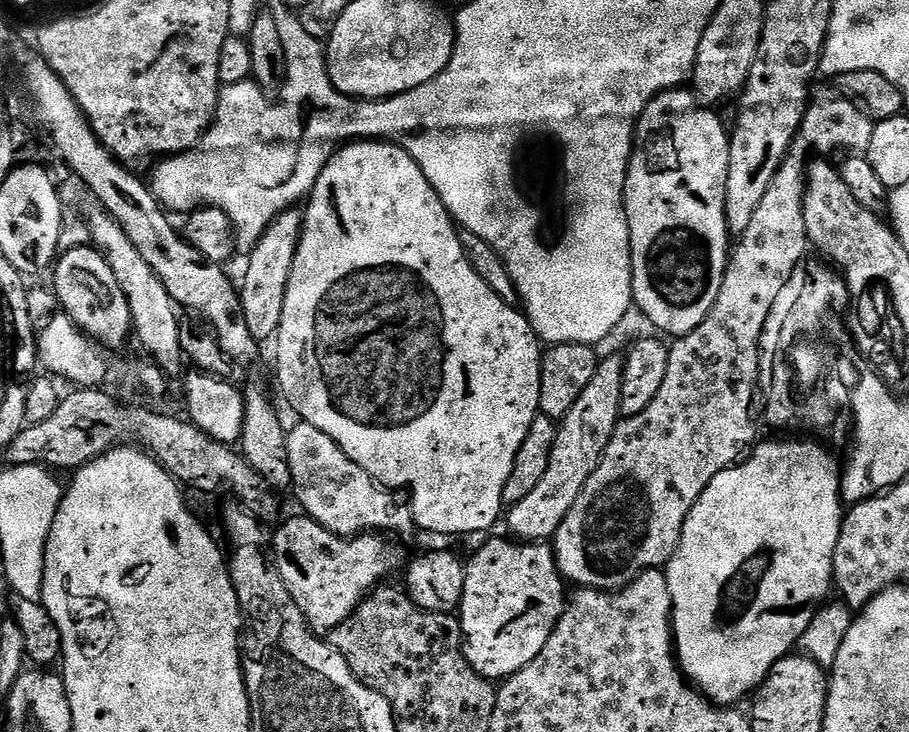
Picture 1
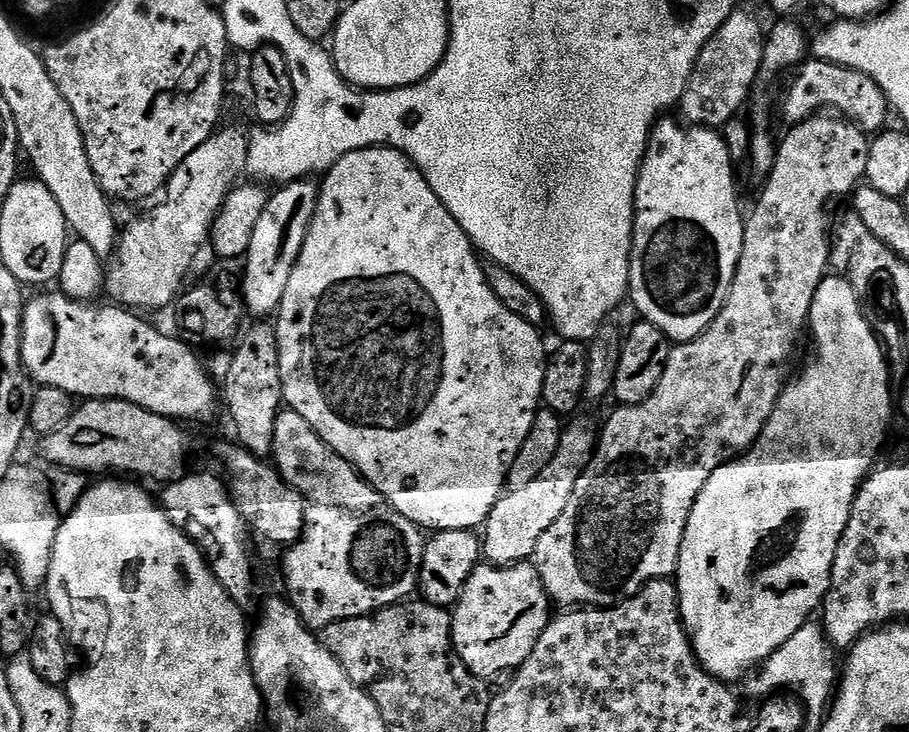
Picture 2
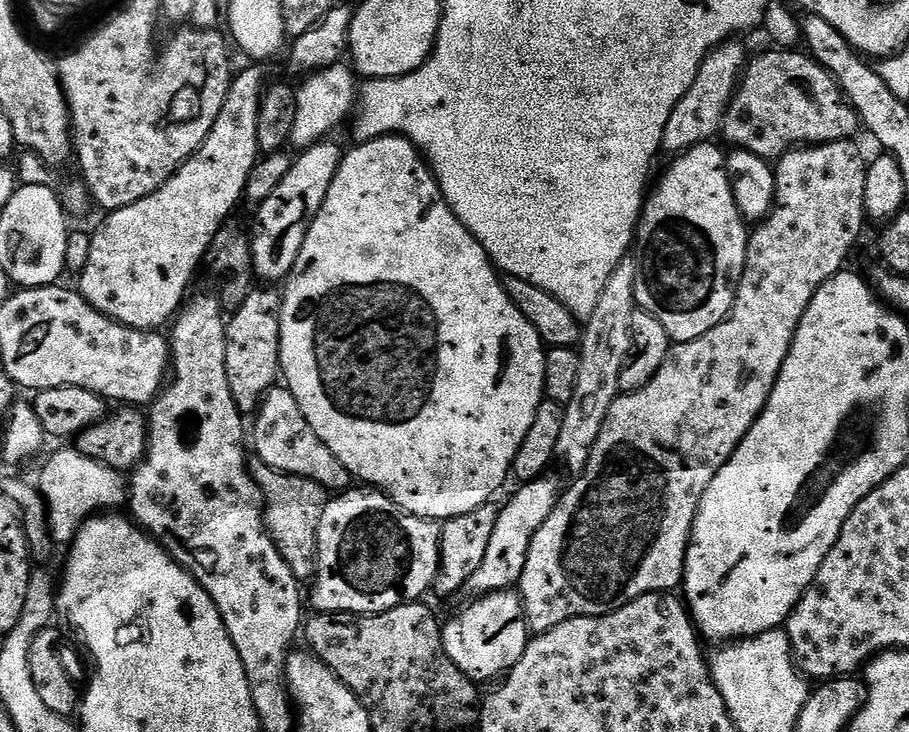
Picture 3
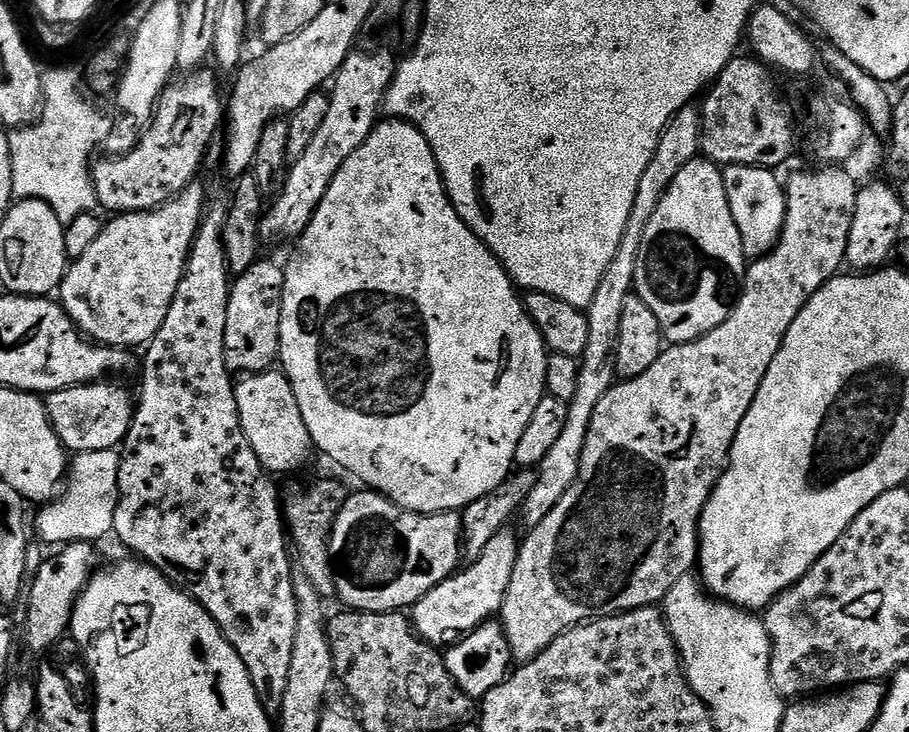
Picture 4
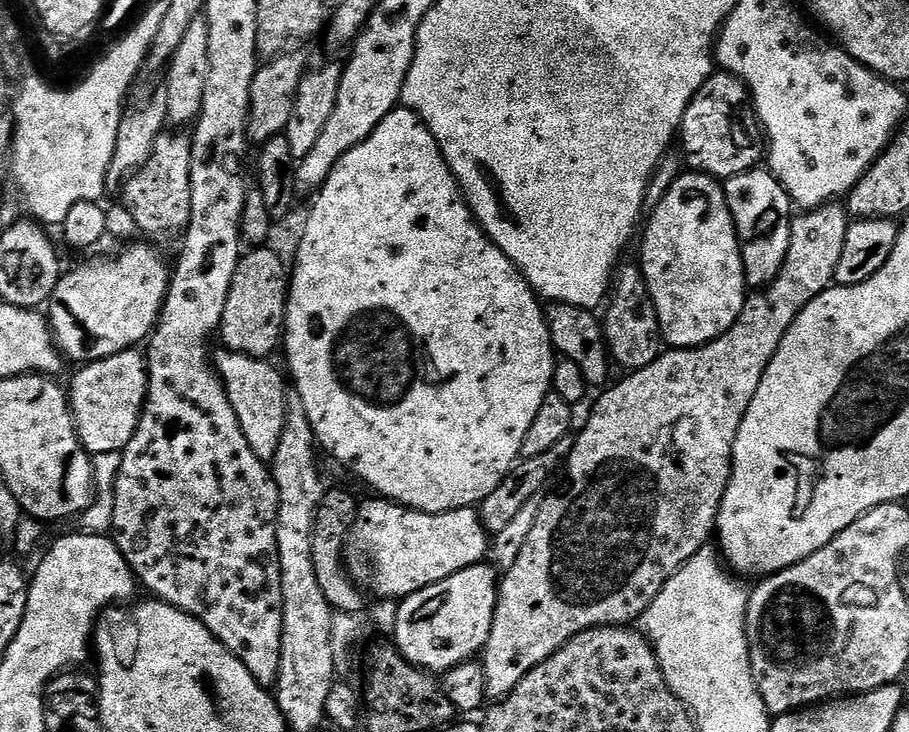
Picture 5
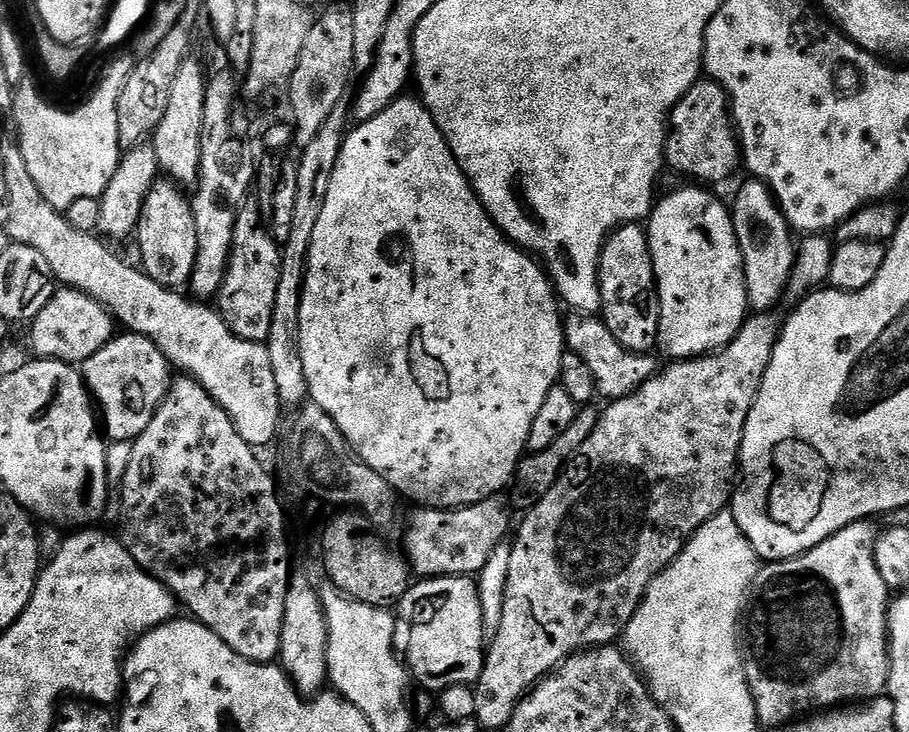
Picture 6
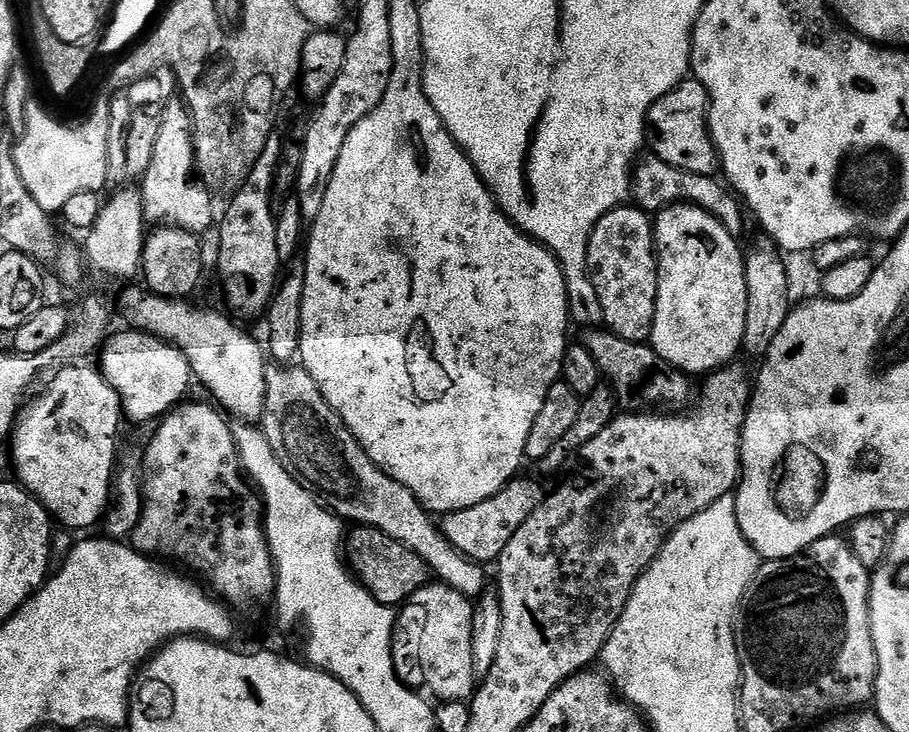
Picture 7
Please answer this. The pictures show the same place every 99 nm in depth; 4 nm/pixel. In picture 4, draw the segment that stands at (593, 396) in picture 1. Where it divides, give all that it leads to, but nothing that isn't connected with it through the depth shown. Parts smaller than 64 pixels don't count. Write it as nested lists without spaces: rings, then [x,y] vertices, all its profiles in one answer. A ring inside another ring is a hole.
[[[512,530],[494,534],[494,538],[488,543],[486,550],[482,550],[480,557],[467,565],[468,569],[465,567],[463,570],[449,576],[441,584],[434,586],[434,590],[427,592],[418,603],[412,605],[410,619],[412,627],[416,629],[416,633],[427,644],[451,646],[461,636],[467,636],[468,633],[473,632],[479,624],[489,623],[499,613],[500,607],[504,605],[506,590],[510,590],[510,577],[514,575],[514,562],[518,562],[521,543],[521,537],[519,535],[516,537]]]

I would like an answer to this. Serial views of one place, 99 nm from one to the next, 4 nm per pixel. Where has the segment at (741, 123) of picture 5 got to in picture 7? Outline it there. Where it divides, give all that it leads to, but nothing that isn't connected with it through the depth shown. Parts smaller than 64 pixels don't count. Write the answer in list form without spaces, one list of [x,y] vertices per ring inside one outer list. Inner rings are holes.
[[[686,78],[670,94],[654,100],[648,108],[647,143],[652,144],[651,155],[662,162],[690,174],[716,176],[720,168],[720,156],[708,137],[708,91],[702,82]]]

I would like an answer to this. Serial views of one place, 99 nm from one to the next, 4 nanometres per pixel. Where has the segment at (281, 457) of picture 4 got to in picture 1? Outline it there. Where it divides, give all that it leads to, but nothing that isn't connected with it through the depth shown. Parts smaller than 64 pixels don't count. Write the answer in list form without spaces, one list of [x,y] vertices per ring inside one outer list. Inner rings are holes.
[[[296,422],[296,425],[287,429],[286,438],[286,458],[290,462],[290,474],[292,475],[291,491],[296,492],[296,500],[301,504],[303,511],[311,520],[318,523],[331,532],[336,532],[339,536],[353,537],[361,534],[368,534],[375,530],[380,534],[395,534],[397,537],[408,536],[414,532],[414,521],[411,507],[407,503],[399,504],[395,500],[393,493],[389,489],[379,485],[372,479],[358,462],[354,462],[330,438],[330,434],[322,434],[318,426],[310,426],[303,422]]]

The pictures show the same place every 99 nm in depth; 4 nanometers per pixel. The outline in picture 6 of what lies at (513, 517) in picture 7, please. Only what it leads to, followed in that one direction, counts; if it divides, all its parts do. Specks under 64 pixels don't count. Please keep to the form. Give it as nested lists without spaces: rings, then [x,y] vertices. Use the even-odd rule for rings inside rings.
[[[493,498],[463,508],[425,507],[412,520],[404,544],[408,547],[406,559],[415,575],[420,578],[433,576],[472,576],[486,566],[490,554],[499,544],[505,543],[508,532],[508,512],[503,499]]]

